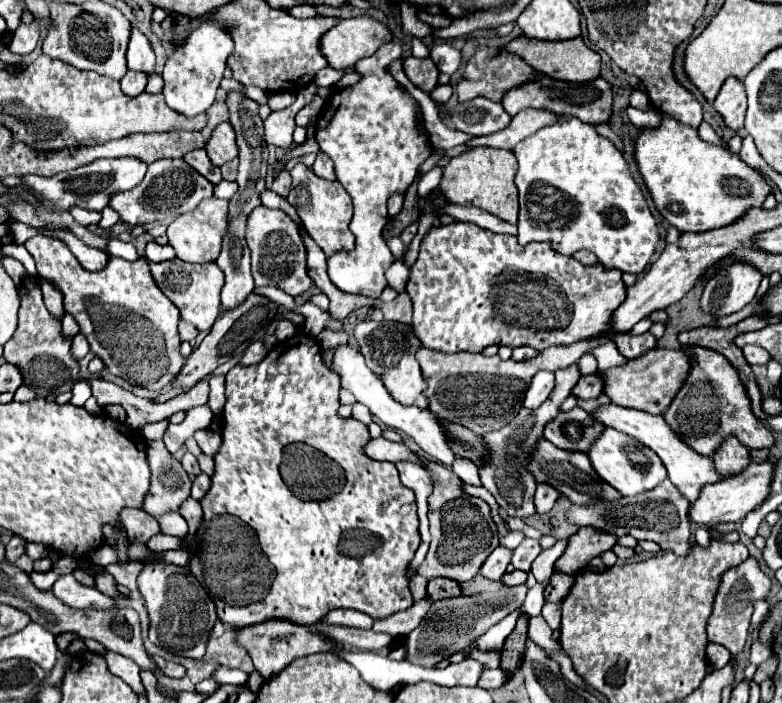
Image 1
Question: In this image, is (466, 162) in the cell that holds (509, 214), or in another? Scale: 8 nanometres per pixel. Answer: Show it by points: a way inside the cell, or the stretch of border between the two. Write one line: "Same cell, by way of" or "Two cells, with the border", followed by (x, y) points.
Same cell, by way of (495, 182)

